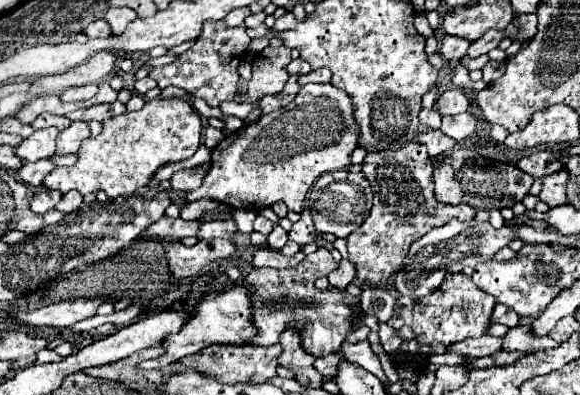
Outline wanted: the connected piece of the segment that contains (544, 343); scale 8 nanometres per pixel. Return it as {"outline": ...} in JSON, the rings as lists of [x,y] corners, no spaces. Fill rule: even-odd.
{"outline":[[[522,324],[512,328],[504,336],[504,344],[502,344],[502,350],[520,350],[520,352],[538,352],[550,348],[558,348],[558,342],[552,340],[550,336],[542,336],[542,338],[532,336],[530,326],[522,326]]]}

